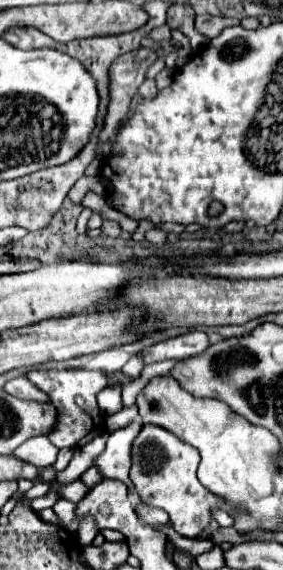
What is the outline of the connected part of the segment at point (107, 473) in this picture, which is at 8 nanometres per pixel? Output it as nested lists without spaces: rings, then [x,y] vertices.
[[[137,421],[129,423],[123,429],[117,429],[109,435],[105,451],[93,461],[93,467],[99,471],[103,479],[119,479],[128,486],[129,490],[134,489],[129,479],[129,467],[131,467],[131,443],[139,435],[141,425]]]

